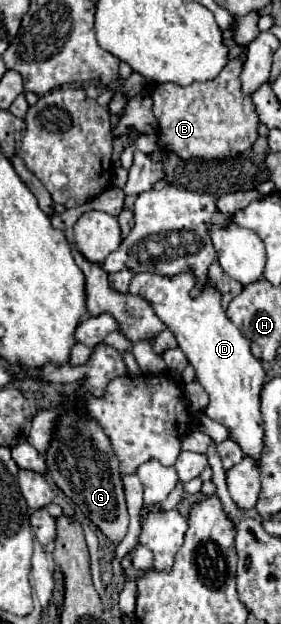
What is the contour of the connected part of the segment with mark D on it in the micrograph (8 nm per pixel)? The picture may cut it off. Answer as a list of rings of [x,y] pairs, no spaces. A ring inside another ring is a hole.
[[[192,271],[176,275],[174,279],[162,279],[154,273],[136,273],[130,281],[130,293],[142,297],[154,309],[154,313],[174,333],[178,347],[196,369],[196,381],[210,397],[204,413],[210,419],[222,423],[228,429],[230,439],[240,445],[242,453],[260,465],[264,449],[264,421],[260,413],[260,391],[264,385],[262,363],[254,359],[250,353],[250,343],[246,343],[246,337],[226,317],[218,291],[206,285],[202,295],[192,299],[192,287]]]

